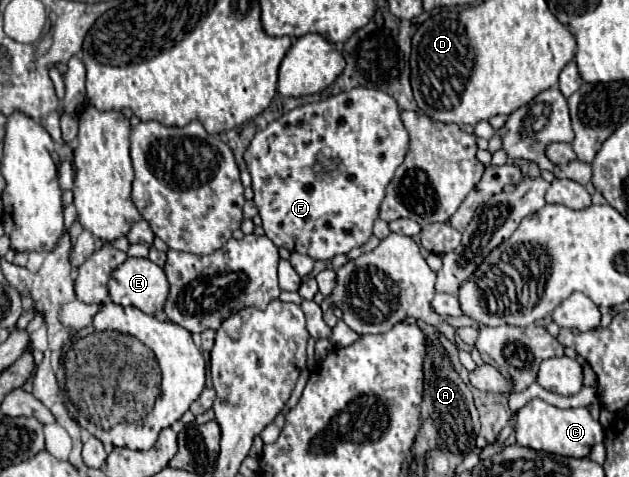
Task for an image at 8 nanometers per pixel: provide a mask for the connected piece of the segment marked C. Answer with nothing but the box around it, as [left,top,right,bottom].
[515,398,603,458]

